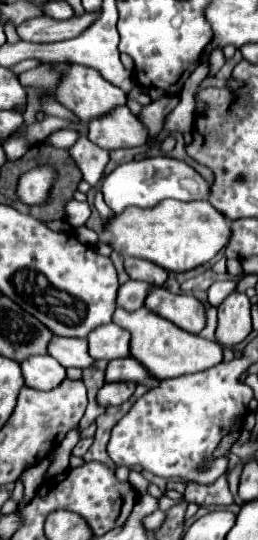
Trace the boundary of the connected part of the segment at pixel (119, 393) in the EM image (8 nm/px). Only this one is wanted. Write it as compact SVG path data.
M126 382L104 384L104 386L98 390L98 394L96 394L96 402L98 402L98 406L104 406L104 408L108 408L108 406L118 406L118 404L126 402L126 400L132 396L134 388L136 388L136 384L132 384L132 382L130 382L130 384L126 384Z

